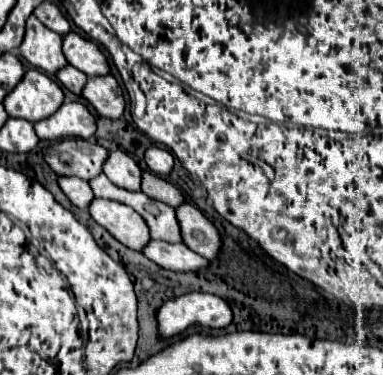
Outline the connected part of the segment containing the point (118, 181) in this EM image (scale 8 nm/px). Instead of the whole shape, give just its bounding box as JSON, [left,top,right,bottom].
[103,151,141,191]

